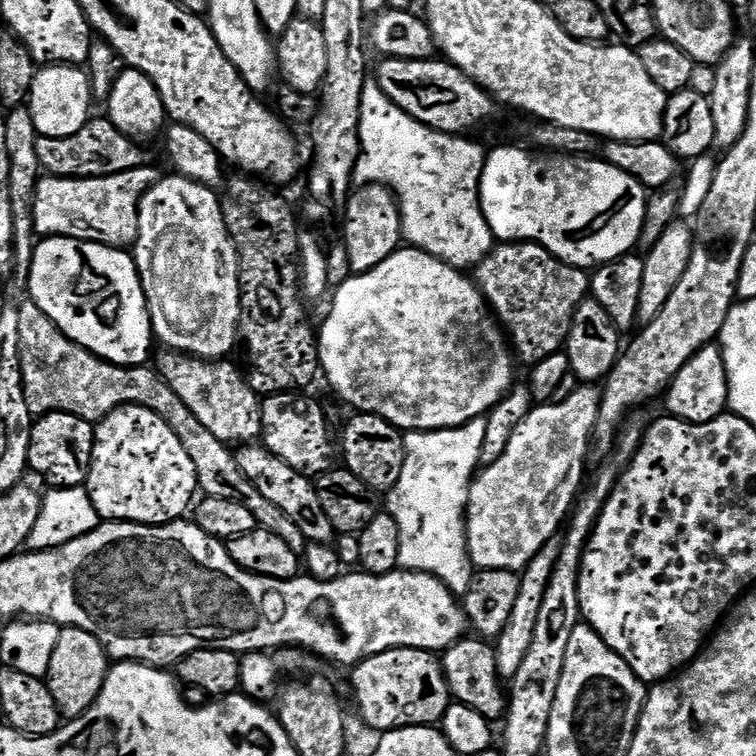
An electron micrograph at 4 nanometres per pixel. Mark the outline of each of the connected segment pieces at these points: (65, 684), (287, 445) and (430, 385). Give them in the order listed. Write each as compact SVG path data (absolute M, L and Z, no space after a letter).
M61 627L58 646L54 646L54 658L50 658L50 670L46 677L48 689L54 696L61 717L75 718L90 710L106 682L109 667L108 651L102 642L98 642L98 638L94 638L94 634L81 628Z
M275 392L272 396L263 397L260 405L260 435L263 447L273 452L286 466L294 466L309 478L317 478L334 468L332 455L338 452L337 445L332 445L332 432L328 429L328 420L324 417L324 408L316 400L311 400L308 394L300 392Z
M401 246L396 249L394 254L390 254L390 258L386 258L386 262L382 262L378 266L374 266L370 272L361 272L353 274L348 277L348 281L342 287L335 289L332 295L332 309L328 312L328 317L324 320L324 325L319 325L318 328L318 343L320 346L320 366L322 369L323 379L328 379L328 384L345 400L348 404L353 404L357 413L372 413L381 416L386 422L392 424L399 430L411 430L414 432L433 432L434 430L442 430L443 428L457 428L471 420L478 420L487 417L488 413L492 411L492 407L507 394L511 388L514 387L514 380L512 380L512 360L514 361L514 353L510 347L509 341L506 339L505 333L502 331L501 325L498 323L495 315L490 311L483 294L479 287L471 279L468 280L463 271L459 268L452 268L446 262L442 262L438 258L434 258L430 254L426 254L421 248L413 248L411 246Z

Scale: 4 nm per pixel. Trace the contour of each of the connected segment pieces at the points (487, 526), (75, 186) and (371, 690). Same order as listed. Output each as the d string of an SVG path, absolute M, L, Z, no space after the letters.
M576 386L565 400L544 402L533 407L532 413L514 430L510 446L498 462L487 465L473 479L468 492L468 557L477 569L510 570L519 573L557 535L560 523L568 516L576 491L584 480L584 464L589 463L588 444L600 409L601 389L596 386Z
M152 166L94 178L41 175L30 205L37 237L65 236L75 240L98 242L121 250L131 249L138 238L140 203L146 190L150 190L150 186L154 186L157 179L158 172Z
M391 648L361 660L351 669L352 696L360 716L376 734L396 728L436 726L441 723L450 703L443 663L421 648Z

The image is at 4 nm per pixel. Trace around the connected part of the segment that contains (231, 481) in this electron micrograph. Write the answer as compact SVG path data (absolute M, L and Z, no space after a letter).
M31 298L25 299L18 310L18 338L26 406L30 406L33 417L47 416L49 412L69 412L83 420L99 422L127 404L140 403L146 406L146 410L154 410L154 414L163 418L170 430L178 434L178 442L186 446L186 454L190 454L190 462L194 462L199 491L204 496L242 502L242 506L254 514L259 527L265 528L280 544L290 546L298 554L303 553L306 541L302 530L298 530L298 526L294 526L274 502L258 494L246 474L242 474L233 449L214 438L214 434L210 434L210 430L186 410L186 402L170 390L155 367L127 368L95 356L75 344Z

